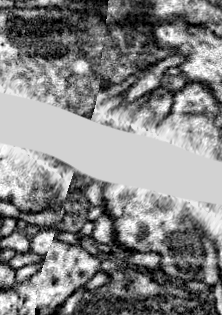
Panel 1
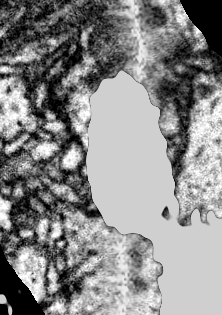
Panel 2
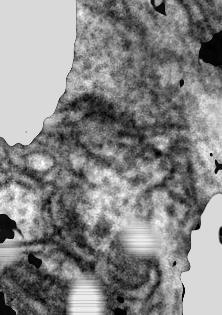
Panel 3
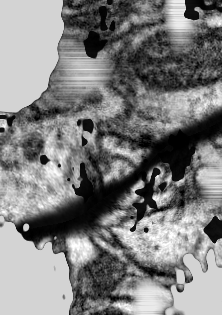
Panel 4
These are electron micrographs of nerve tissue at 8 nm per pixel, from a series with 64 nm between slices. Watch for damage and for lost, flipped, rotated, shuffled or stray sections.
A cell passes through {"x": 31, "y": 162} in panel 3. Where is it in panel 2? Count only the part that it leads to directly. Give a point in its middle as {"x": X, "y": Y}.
{"x": 41, "y": 151}

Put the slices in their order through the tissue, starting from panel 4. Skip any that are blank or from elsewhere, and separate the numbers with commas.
4, 1, 3, 2

